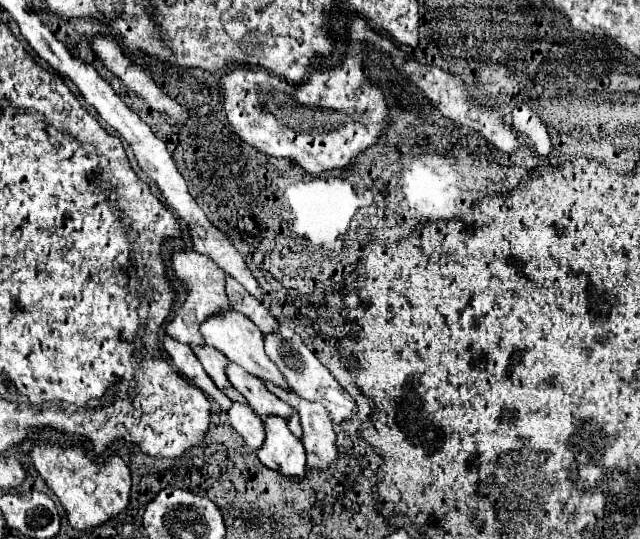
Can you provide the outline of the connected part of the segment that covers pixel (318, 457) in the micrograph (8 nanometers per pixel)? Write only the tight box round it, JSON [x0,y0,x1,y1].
[266,384,338,470]

